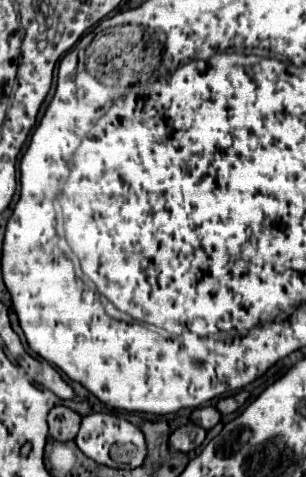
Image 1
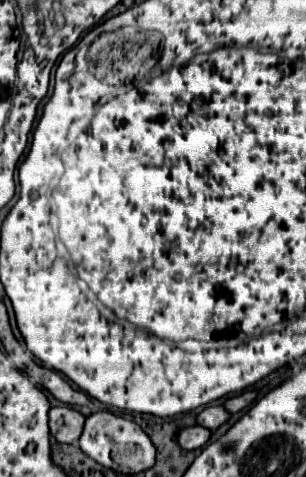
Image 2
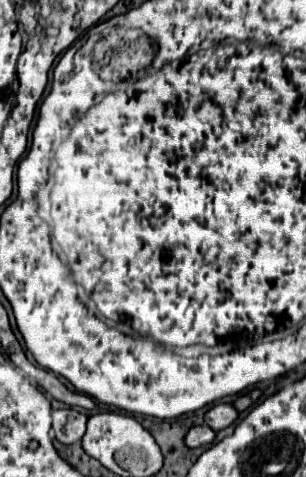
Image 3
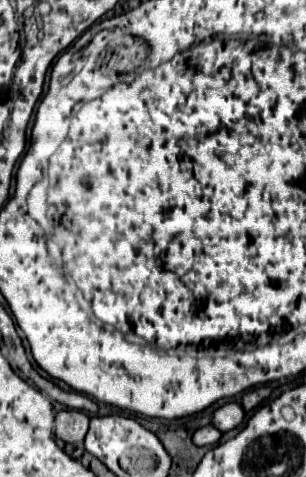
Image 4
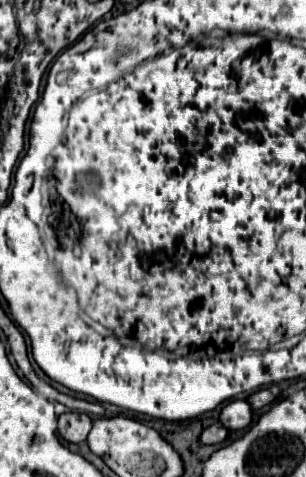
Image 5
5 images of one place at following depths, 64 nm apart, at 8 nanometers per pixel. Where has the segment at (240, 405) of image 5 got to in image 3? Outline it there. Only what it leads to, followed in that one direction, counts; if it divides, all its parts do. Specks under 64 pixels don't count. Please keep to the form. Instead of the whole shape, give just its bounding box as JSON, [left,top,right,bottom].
[204,404,238,430]

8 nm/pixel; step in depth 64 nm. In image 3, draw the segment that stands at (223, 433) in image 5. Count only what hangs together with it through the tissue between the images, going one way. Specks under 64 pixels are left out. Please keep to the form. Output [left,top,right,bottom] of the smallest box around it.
[186,426,216,448]

